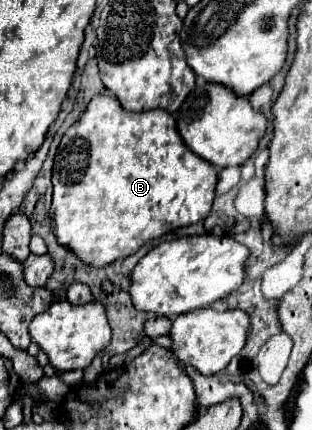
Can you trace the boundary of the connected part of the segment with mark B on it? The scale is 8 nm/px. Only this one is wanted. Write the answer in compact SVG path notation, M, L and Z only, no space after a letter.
M97 94L87 104L79 122L75 122L55 154L53 166L53 204L51 220L57 242L81 254L91 266L107 266L117 258L135 254L145 242L171 230L197 224L209 216L219 174L203 158L185 150L177 134L177 122L167 110L129 112L111 94Z

